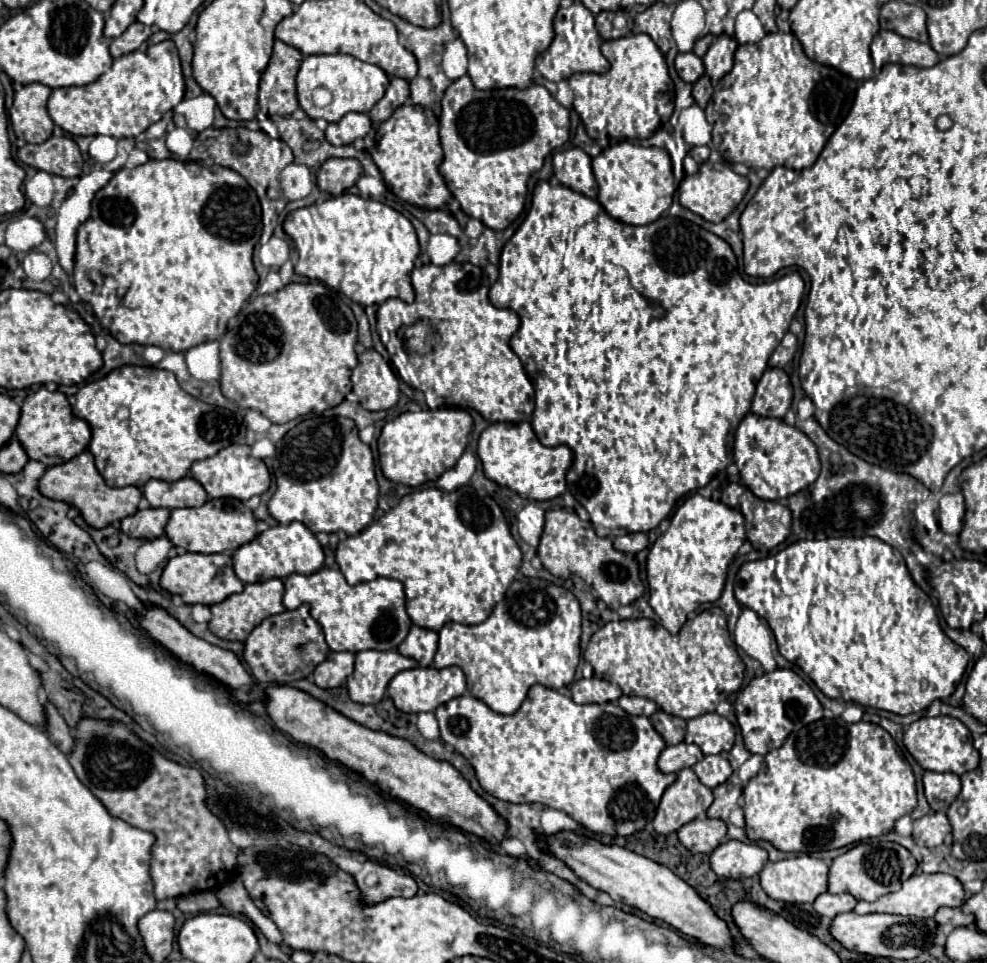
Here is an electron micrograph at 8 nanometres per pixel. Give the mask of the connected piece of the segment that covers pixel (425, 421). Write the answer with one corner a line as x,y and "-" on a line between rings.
461,408
403,412
383,426
383,432
377,440
379,464
385,478
413,488
435,482
445,470
457,464
467,446
467,434
471,428
473,418
467,410

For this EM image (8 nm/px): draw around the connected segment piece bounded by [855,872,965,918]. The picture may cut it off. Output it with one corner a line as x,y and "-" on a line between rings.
913,874
909,880
903,882
901,890
885,894
877,898
875,902
857,902
855,912
857,914
873,914
873,912
885,912
885,914
903,914
903,916
917,916
917,918
931,918
937,908
941,906
961,906
965,902
965,890
961,882
951,874

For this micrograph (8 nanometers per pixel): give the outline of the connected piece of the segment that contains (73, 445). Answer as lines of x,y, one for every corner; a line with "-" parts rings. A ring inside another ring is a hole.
41,386
37,392
29,394
21,406
21,418
15,430
19,442
23,444
27,456
31,460
43,462
45,466
57,466
63,464
77,454
85,452
91,440
91,428
85,420
73,416
71,404
65,394
61,392
49,392
45,386

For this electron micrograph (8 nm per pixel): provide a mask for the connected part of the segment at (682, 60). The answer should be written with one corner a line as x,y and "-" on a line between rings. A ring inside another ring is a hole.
693,52
677,54
677,58
675,58
675,68
677,68
677,74
681,76
681,80
691,82
691,84
693,84
699,76
703,76
703,72
705,72
703,60
701,60
699,56
695,56

